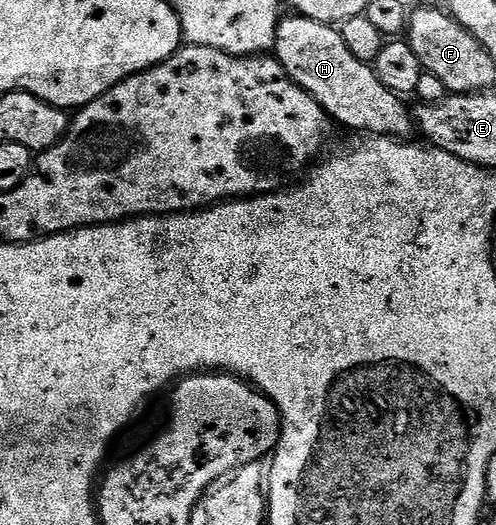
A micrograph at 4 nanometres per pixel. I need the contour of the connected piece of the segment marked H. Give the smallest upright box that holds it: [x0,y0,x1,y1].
[273,16,416,140]

